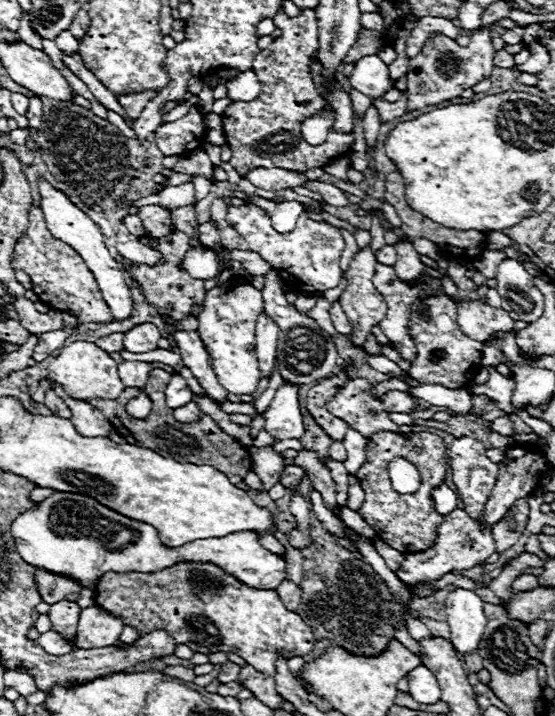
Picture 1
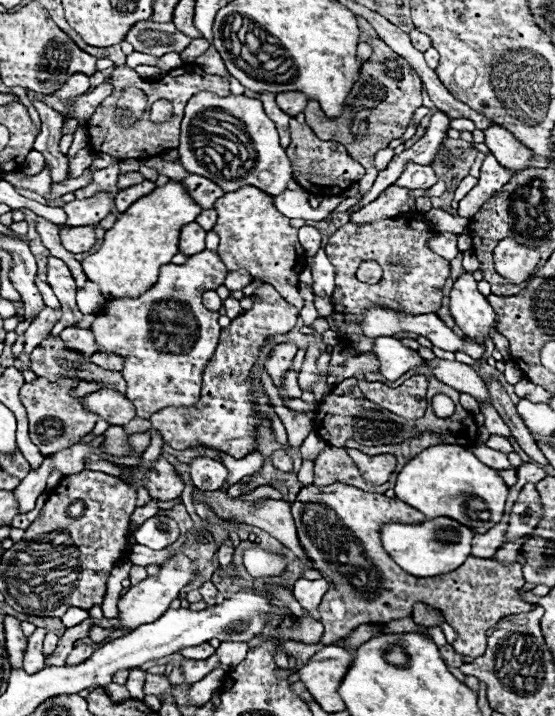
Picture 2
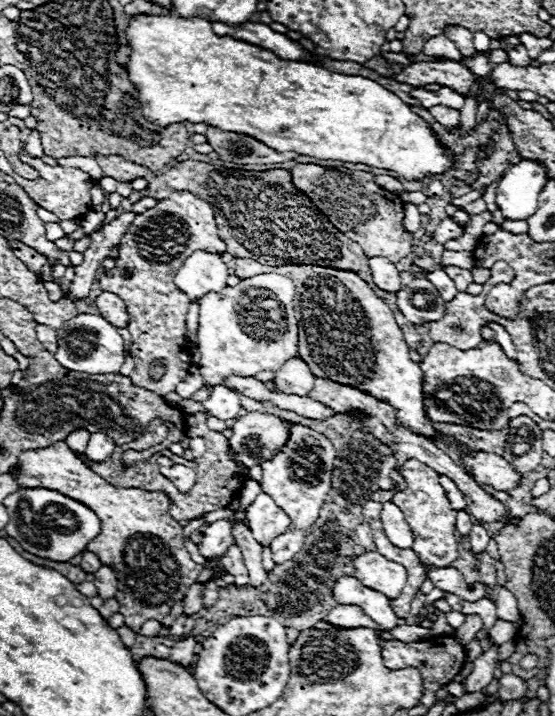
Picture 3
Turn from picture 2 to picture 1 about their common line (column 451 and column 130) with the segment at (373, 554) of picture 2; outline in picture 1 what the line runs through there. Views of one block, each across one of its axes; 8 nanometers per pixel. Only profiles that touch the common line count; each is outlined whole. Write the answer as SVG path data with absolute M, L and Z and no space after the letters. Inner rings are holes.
M194 564L190 568L168 568L166 572L140 574L140 572L124 572L114 574L108 572L98 580L96 588L96 604L112 614L120 614L124 624L134 626L142 636L152 630L164 630L168 636L176 640L176 644L186 644L194 652L210 654L210 652L238 652L250 666L266 676L276 674L276 658L296 654L306 656L314 648L314 634L308 624L296 614L284 608L280 596L274 590L258 590L250 588L236 578L228 576L214 564Z

